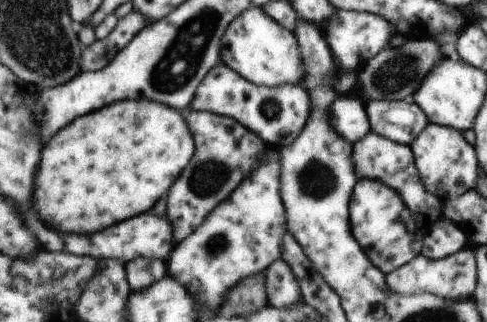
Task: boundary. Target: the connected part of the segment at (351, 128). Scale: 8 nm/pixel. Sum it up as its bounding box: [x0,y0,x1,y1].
[329,96,371,143]

